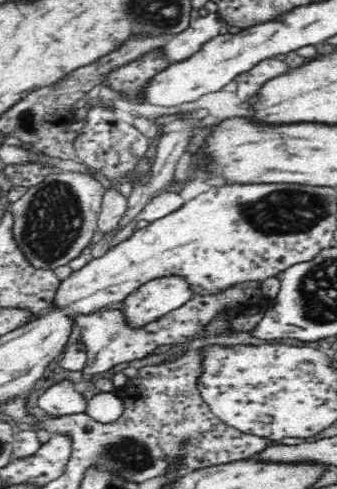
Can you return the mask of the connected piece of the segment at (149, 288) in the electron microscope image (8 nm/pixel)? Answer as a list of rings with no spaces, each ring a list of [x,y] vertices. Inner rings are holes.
[[[161,277],[141,284],[117,307],[121,309],[126,327],[143,329],[184,307],[192,297],[189,286],[180,277]]]

